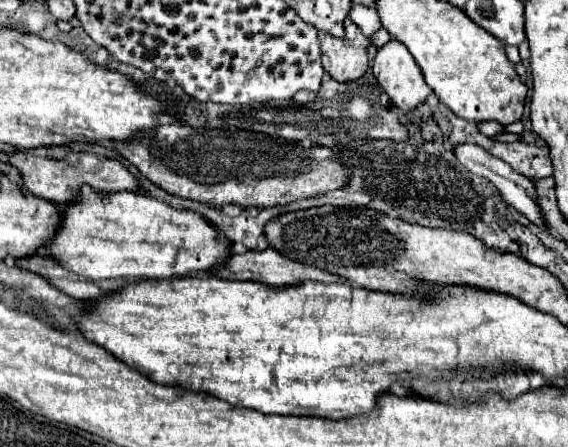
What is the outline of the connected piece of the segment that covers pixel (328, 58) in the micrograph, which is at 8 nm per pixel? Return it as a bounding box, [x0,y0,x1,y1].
[318,17,370,83]

